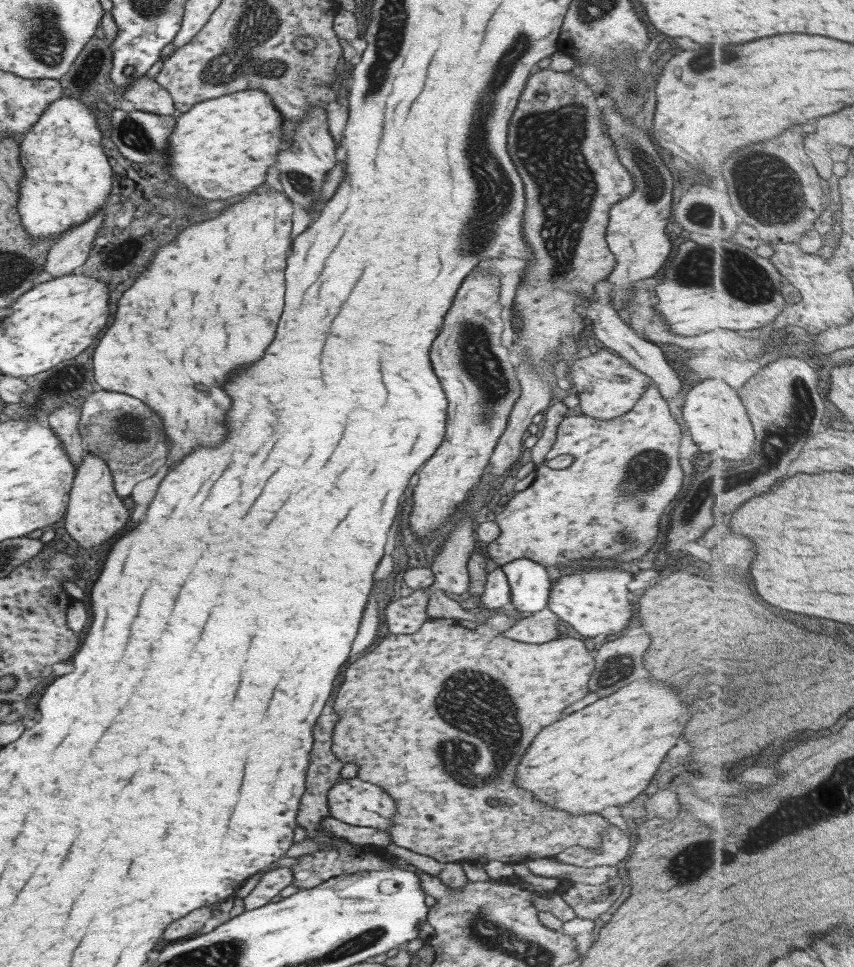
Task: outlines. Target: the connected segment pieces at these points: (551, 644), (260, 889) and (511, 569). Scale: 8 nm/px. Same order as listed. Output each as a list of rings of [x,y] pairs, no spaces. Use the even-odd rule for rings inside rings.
[[[495,613],[487,616],[472,630],[460,626],[458,618],[431,619],[425,622],[415,634],[383,634],[383,640],[369,654],[355,660],[353,664],[349,664],[349,668],[343,674],[343,682],[341,682],[341,686],[335,694],[335,700],[333,700],[334,704],[331,706],[332,712],[339,718],[332,730],[331,752],[342,764],[357,762],[359,768],[356,777],[363,782],[378,786],[391,797],[394,802],[394,815],[391,818],[392,825],[388,828],[390,840],[397,846],[411,850],[413,854],[425,855],[441,863],[469,860],[471,863],[485,864],[490,860],[496,860],[503,863],[509,861],[512,864],[528,859],[553,857],[570,846],[582,846],[590,851],[597,851],[601,845],[601,834],[607,830],[607,827],[613,827],[606,821],[606,818],[604,821],[599,814],[573,816],[568,812],[542,804],[535,800],[528,790],[523,790],[514,784],[516,779],[514,768],[520,761],[521,755],[525,754],[525,749],[533,737],[544,726],[559,720],[563,716],[561,713],[563,708],[581,700],[589,692],[587,691],[589,674],[595,666],[593,655],[585,649],[585,645],[580,639],[558,636],[546,643],[527,644],[503,637],[503,632],[509,630],[511,626],[515,625],[515,622],[517,620],[513,617]],[[483,692],[487,696],[489,694],[493,696],[493,692],[495,692],[497,696],[493,696],[495,700],[489,700],[487,696],[483,696]]]
[[[277,867],[263,873],[254,888],[242,898],[244,910],[251,910],[269,903],[269,900],[282,888],[289,886],[292,880],[292,871],[287,867]]]
[[[517,558],[501,566],[500,570],[509,586],[509,607],[531,614],[545,608],[550,583],[543,566],[529,559]]]

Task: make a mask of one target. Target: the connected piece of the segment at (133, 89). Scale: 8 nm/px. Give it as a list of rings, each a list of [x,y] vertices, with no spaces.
[[[145,75],[133,80],[129,88],[119,94],[133,104],[135,111],[171,115],[175,110],[169,94]]]

